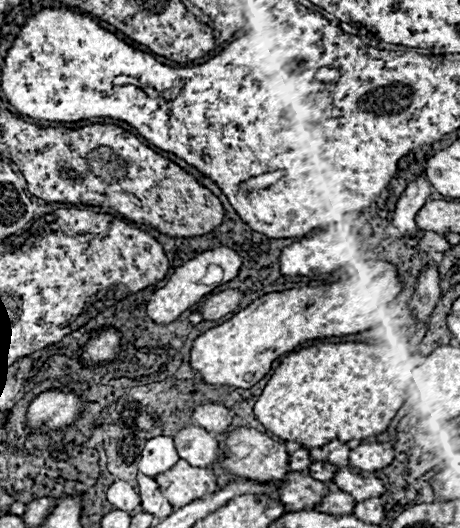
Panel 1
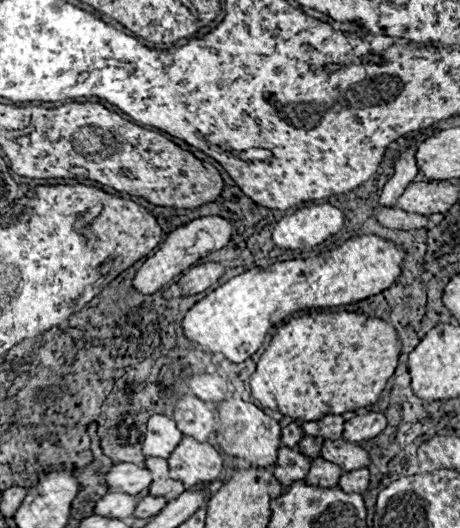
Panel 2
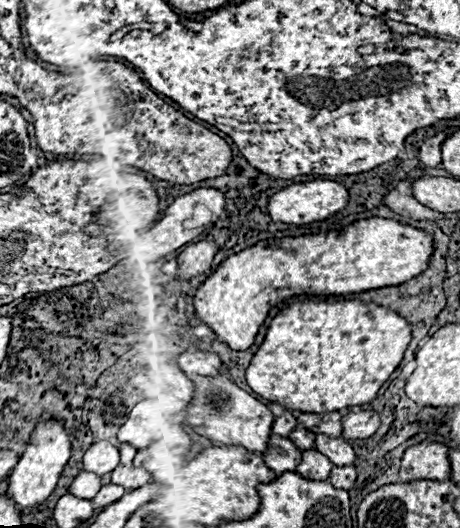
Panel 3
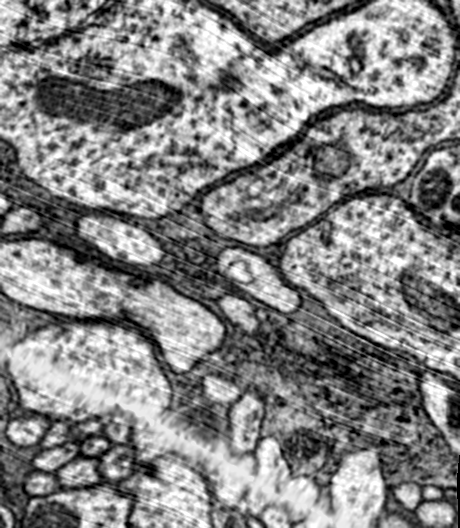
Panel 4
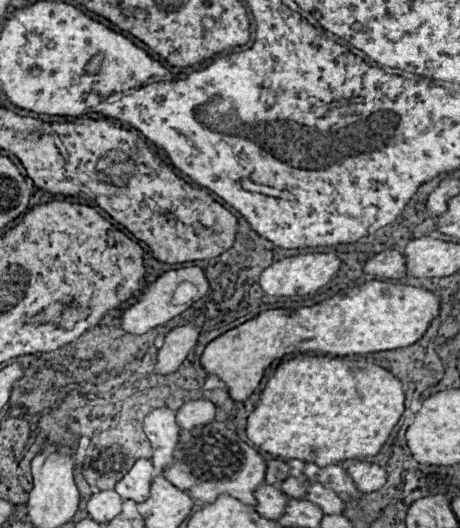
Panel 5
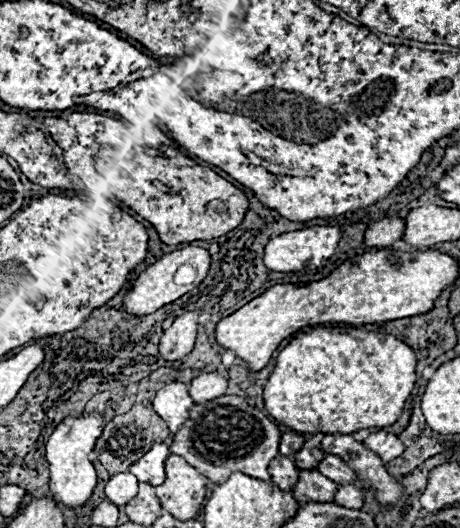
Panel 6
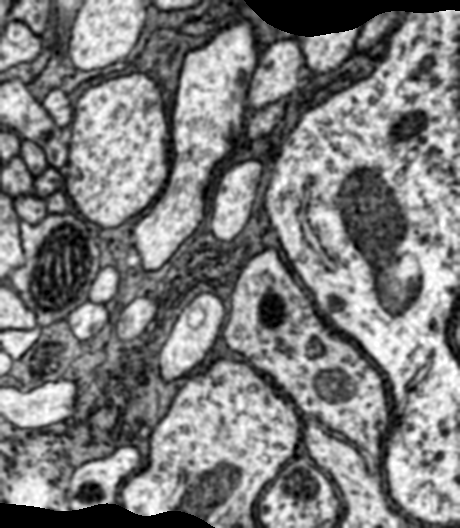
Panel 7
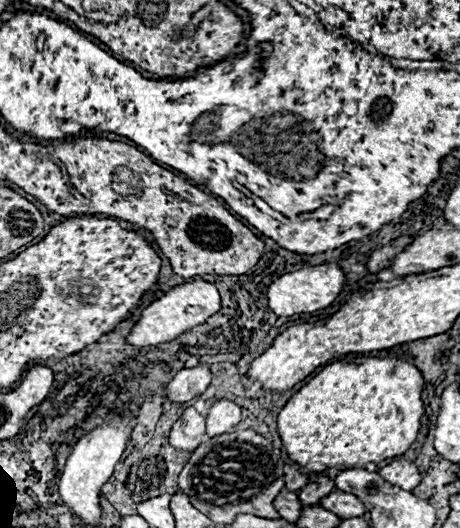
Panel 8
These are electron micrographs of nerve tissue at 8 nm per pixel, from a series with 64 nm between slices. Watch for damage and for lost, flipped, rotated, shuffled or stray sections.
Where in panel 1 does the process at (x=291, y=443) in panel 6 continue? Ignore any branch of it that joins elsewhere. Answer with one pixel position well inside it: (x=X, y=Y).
(x=301, y=461)

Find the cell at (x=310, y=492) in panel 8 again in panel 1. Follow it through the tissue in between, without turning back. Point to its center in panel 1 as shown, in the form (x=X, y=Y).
(x=321, y=471)

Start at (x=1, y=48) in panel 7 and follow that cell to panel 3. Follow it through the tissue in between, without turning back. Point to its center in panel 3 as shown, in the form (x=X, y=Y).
(x=422, y=462)

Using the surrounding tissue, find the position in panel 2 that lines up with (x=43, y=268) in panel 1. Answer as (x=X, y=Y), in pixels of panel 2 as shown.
(x=37, y=246)

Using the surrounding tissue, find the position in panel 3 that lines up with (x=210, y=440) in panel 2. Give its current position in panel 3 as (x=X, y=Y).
(x=186, y=416)

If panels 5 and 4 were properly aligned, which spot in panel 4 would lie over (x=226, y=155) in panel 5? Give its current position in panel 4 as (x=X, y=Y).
(x=215, y=126)

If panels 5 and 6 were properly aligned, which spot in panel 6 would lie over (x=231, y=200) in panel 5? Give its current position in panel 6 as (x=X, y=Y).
(x=234, y=176)

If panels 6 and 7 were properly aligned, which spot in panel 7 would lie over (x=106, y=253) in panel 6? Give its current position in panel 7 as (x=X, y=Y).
(x=221, y=397)

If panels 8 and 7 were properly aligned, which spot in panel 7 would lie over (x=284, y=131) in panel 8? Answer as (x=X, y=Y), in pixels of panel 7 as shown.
(x=387, y=217)

